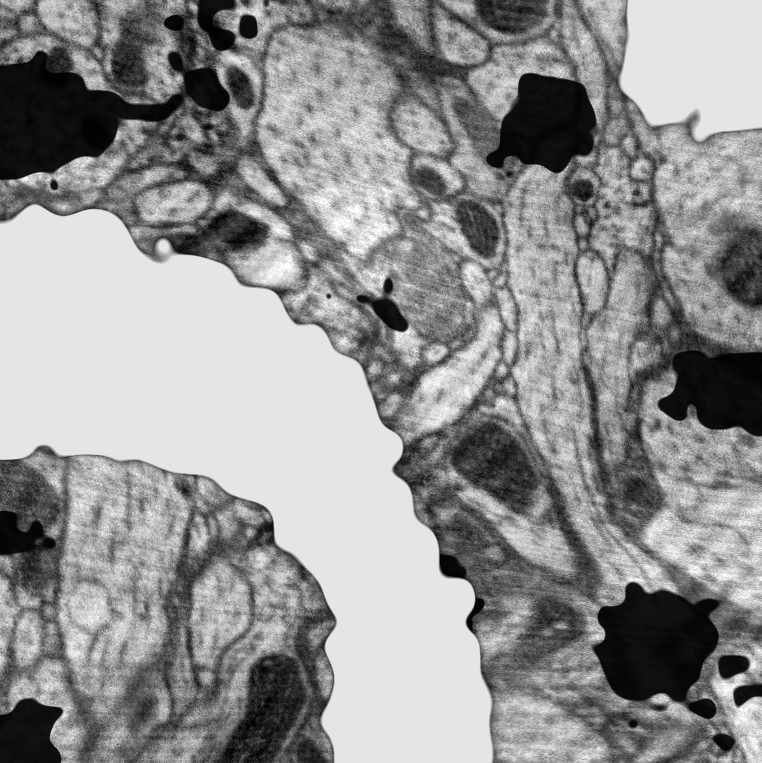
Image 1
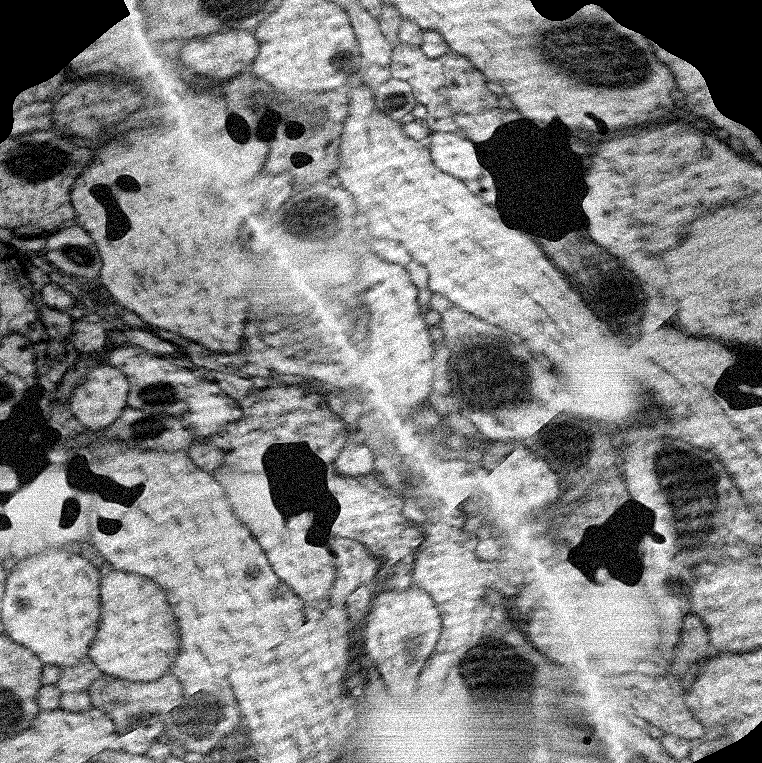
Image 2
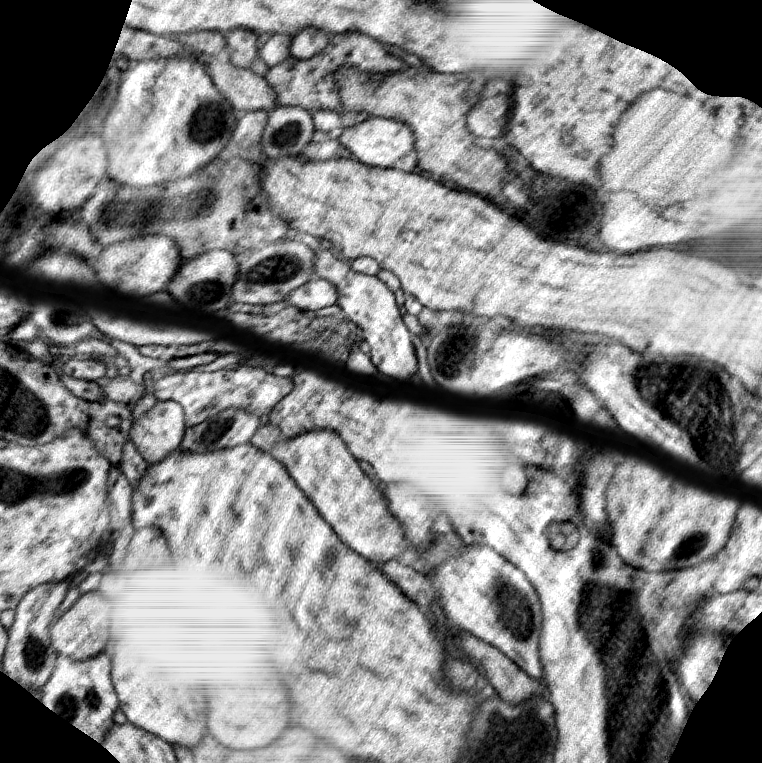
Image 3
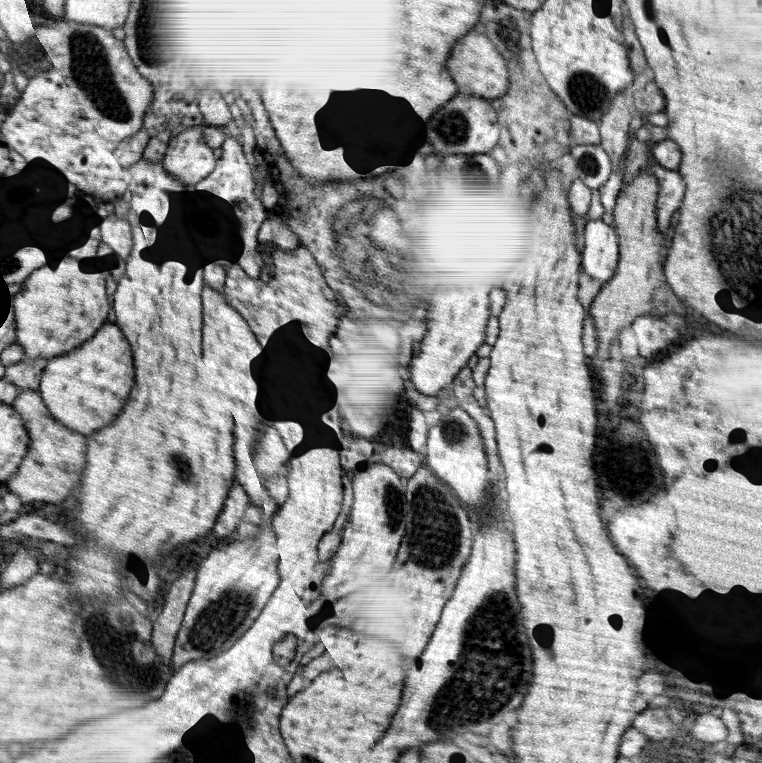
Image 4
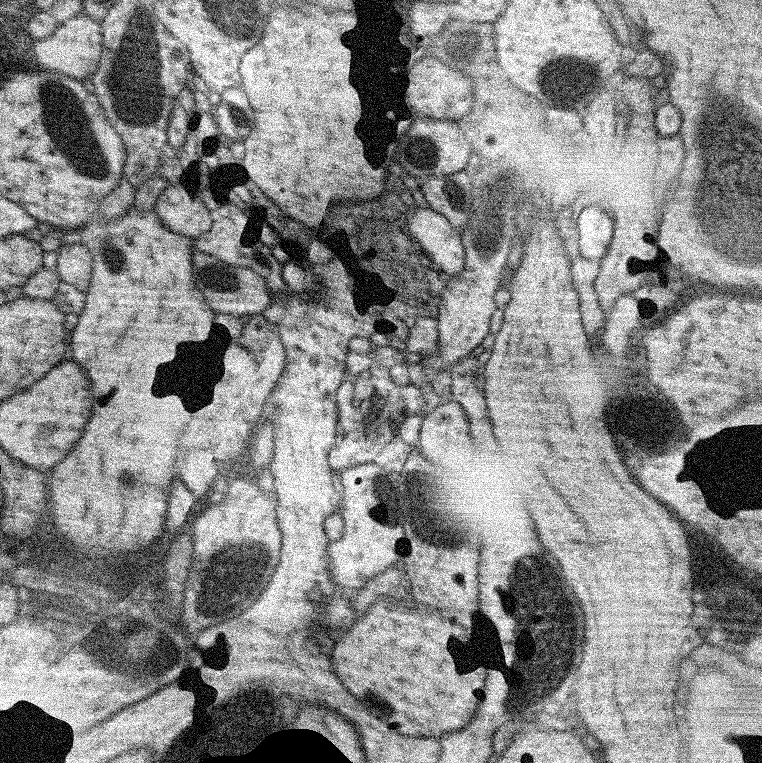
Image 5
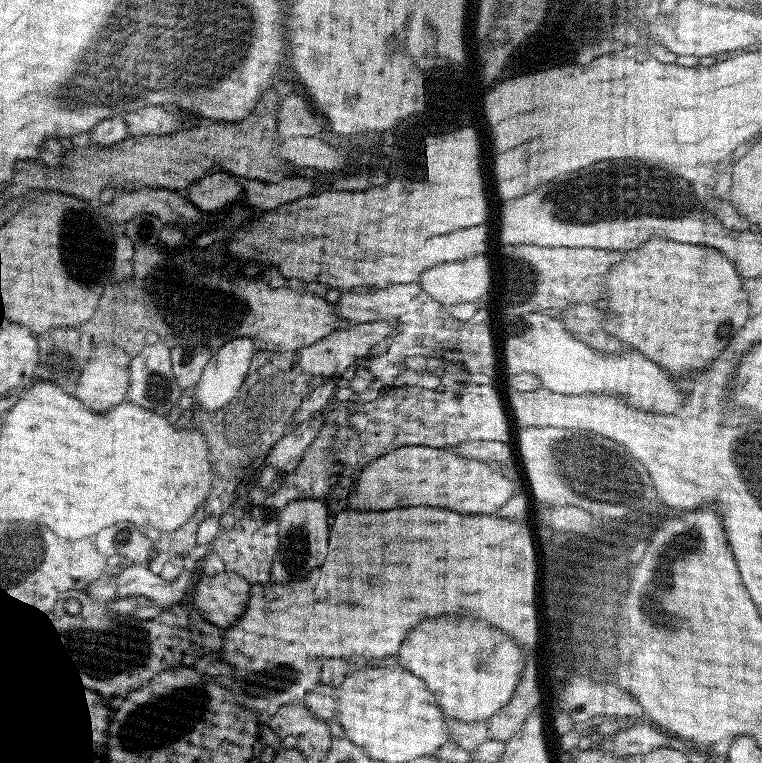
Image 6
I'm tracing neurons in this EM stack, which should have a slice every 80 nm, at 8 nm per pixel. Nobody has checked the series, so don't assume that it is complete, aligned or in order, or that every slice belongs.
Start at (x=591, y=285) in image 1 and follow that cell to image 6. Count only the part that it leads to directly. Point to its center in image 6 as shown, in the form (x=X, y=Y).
(x=210, y=192)

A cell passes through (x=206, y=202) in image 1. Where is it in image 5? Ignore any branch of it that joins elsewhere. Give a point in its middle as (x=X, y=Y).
(x=180, y=206)

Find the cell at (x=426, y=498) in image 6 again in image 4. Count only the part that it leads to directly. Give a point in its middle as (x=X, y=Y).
(x=233, y=344)

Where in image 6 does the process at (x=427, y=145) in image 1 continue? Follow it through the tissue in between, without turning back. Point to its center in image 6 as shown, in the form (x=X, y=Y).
(x=106, y=375)

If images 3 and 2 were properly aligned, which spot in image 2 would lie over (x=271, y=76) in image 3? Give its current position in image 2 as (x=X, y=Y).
(x=400, y=50)

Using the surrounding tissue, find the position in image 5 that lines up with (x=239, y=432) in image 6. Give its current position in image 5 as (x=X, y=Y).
(x=368, y=229)

